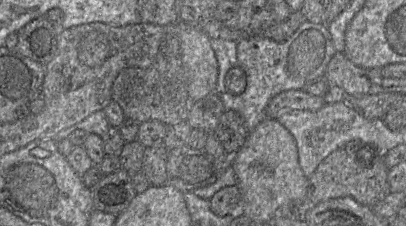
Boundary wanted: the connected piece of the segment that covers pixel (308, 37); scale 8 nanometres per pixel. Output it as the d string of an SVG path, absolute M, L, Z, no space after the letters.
M308 20L282 42L262 35L241 38L237 42L237 65L244 70L247 85L239 95L228 91L219 94L224 109L238 111L249 132L252 131L267 118L266 108L274 96L287 90L303 89L312 80L325 76L327 66L336 52L327 24Z

